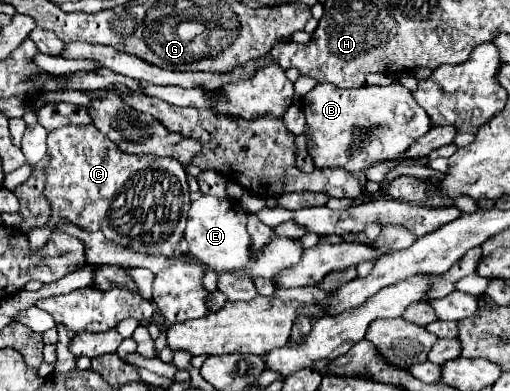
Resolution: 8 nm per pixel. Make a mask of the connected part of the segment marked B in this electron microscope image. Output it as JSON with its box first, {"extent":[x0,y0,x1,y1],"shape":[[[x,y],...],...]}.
{"extent":[301,84,431,172],"shape":[[[317,84],[307,94],[307,100],[303,100],[301,106],[307,118],[307,146],[315,162],[315,168],[345,168],[349,172],[359,172],[377,162],[395,160],[431,128],[427,112],[411,98],[411,92],[399,84],[361,86],[357,90],[343,90],[331,84]]]}

